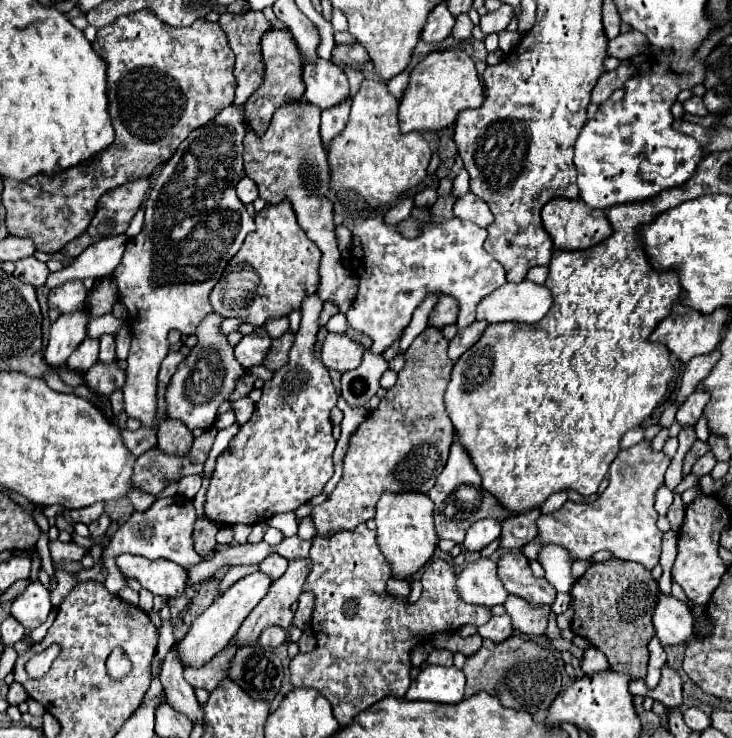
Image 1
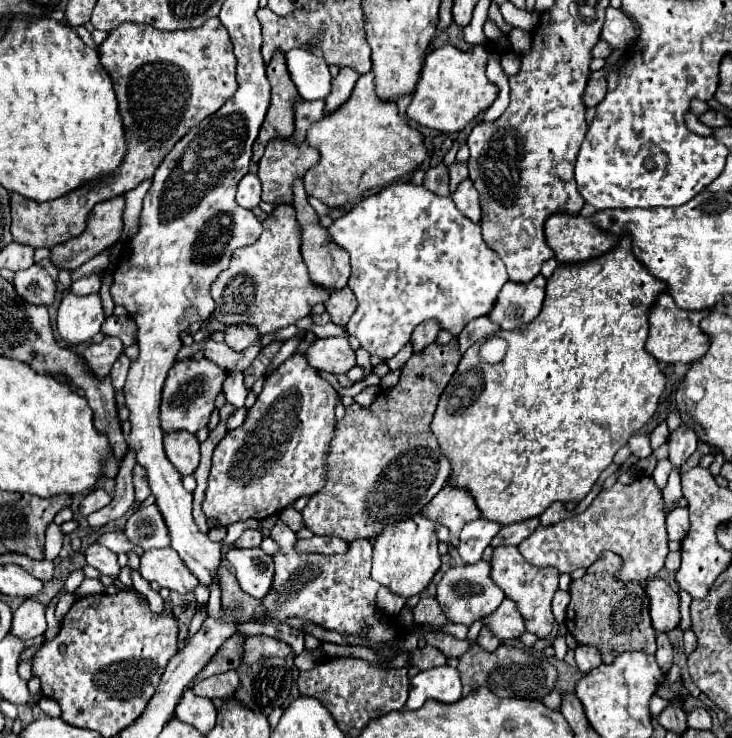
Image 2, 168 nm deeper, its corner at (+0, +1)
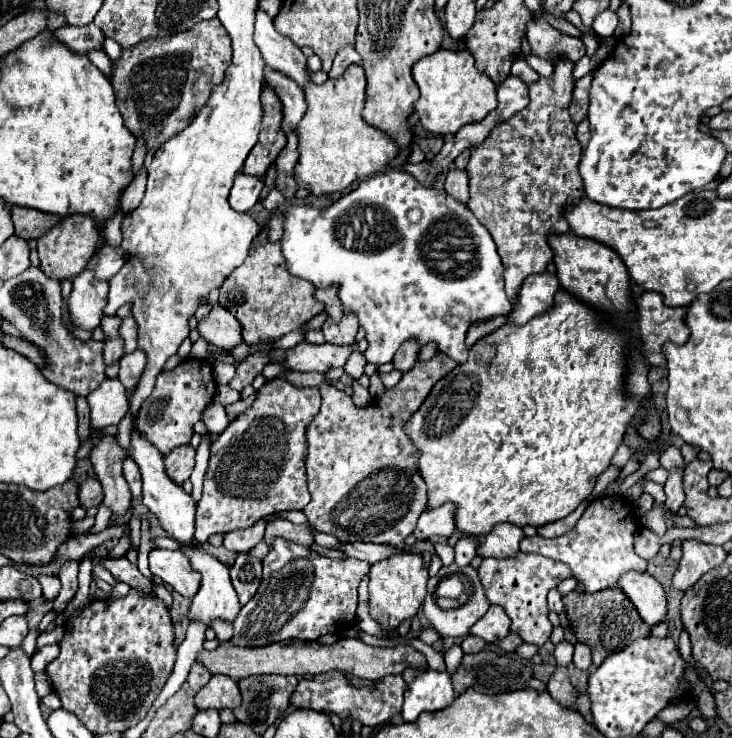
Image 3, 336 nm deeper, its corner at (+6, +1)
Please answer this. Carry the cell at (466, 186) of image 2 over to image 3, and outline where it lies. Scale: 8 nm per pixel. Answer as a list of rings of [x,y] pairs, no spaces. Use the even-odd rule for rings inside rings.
[[[451,169],[445,181],[445,193],[451,195],[453,199],[457,199],[459,203],[467,203],[469,201],[469,187],[467,187],[467,173],[461,169]]]

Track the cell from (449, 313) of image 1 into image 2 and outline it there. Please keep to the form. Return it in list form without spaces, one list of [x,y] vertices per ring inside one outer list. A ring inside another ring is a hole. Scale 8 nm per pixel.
[[[419,323],[419,327],[415,327],[411,343],[413,343],[413,351],[423,351],[427,345],[431,345],[439,333],[439,323]]]

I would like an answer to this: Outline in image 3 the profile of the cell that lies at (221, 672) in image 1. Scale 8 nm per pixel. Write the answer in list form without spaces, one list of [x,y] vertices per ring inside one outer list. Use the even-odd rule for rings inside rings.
[[[213,675],[211,681],[197,691],[195,705],[197,709],[235,709],[241,703],[239,687],[235,679],[229,679],[225,675]]]

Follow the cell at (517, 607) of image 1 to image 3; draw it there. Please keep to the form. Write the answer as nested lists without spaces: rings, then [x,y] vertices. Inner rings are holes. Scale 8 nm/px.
[[[491,605],[489,611],[483,615],[483,619],[471,627],[471,635],[477,635],[487,643],[497,643],[503,637],[507,637],[509,629],[511,623],[509,623],[509,615],[505,615],[505,609]]]

